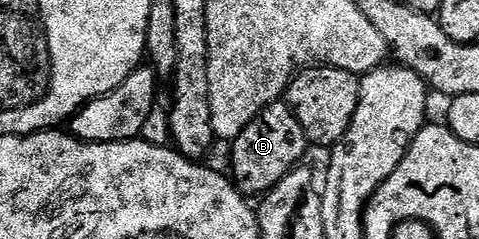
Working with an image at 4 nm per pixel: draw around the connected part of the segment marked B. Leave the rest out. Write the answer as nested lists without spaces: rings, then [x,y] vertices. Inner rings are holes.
[[[279,98],[264,106],[264,110],[260,110],[260,114],[256,114],[256,118],[252,118],[252,122],[248,122],[248,126],[244,126],[244,130],[240,130],[238,137],[229,145],[228,172],[243,196],[258,198],[275,188],[293,168],[299,167],[305,161],[302,159],[306,156],[306,148],[310,147],[304,126],[300,126],[285,99]]]

